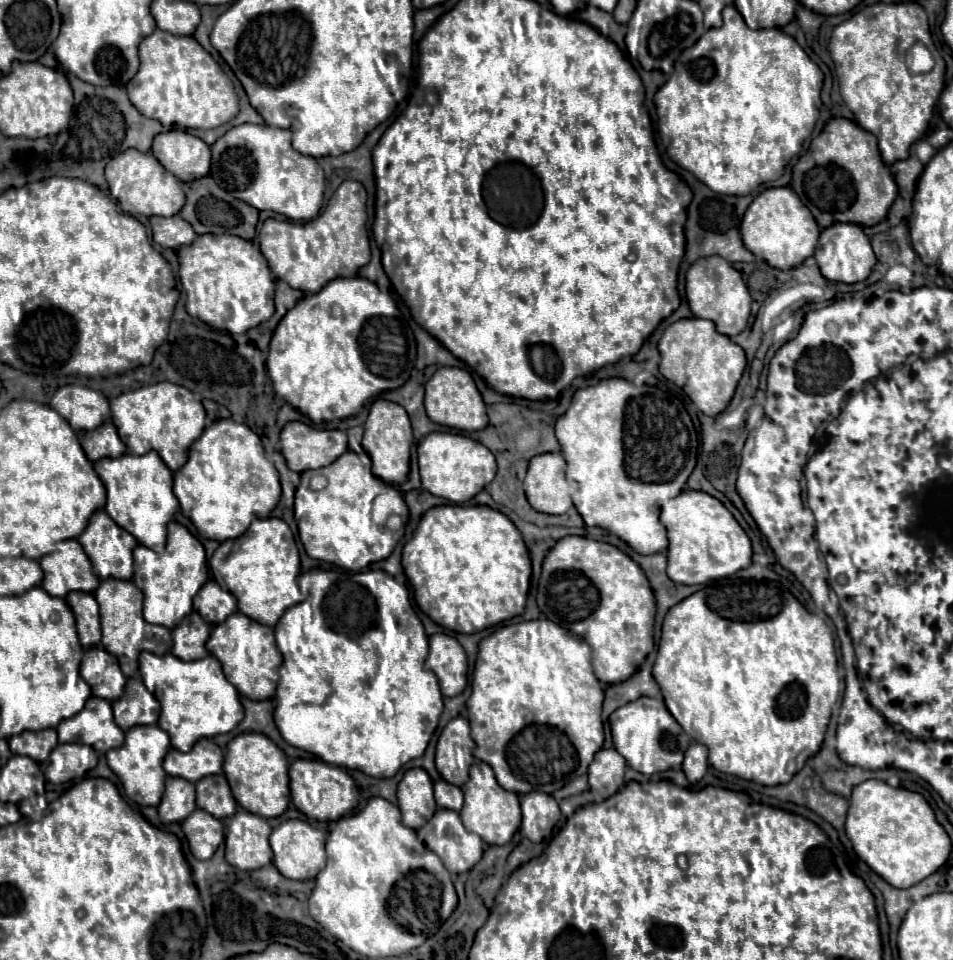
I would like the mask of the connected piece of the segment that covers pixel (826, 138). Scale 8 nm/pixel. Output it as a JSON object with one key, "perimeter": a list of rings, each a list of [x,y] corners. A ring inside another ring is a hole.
{"perimeter":[[[832,118],[812,140],[810,154],[800,156],[794,166],[790,188],[822,228],[834,222],[874,226],[887,216],[898,194],[894,177],[880,158],[876,136],[846,118]]]}

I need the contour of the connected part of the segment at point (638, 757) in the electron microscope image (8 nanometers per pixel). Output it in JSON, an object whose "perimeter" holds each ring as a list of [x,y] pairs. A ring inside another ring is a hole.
{"perimeter":[[[640,696],[638,700],[628,702],[626,706],[612,712],[610,724],[612,724],[614,748],[626,758],[630,768],[642,774],[654,774],[670,768],[678,770],[682,766],[682,756],[690,744],[690,736],[670,716],[662,698]]]}

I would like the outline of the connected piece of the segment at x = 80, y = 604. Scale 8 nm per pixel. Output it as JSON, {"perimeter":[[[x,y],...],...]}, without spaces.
{"perimeter":[[[70,592],[66,596],[66,602],[70,604],[76,616],[80,644],[84,648],[98,646],[100,644],[100,612],[98,612],[96,598],[88,592]]]}

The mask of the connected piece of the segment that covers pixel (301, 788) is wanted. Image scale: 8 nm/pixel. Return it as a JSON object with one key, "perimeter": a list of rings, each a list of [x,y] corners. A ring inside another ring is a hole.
{"perimeter":[[[300,758],[290,764],[288,774],[290,774],[290,792],[292,792],[294,806],[312,820],[320,820],[320,822],[338,820],[358,804],[356,782],[344,768],[326,764],[322,760],[302,760]]]}

